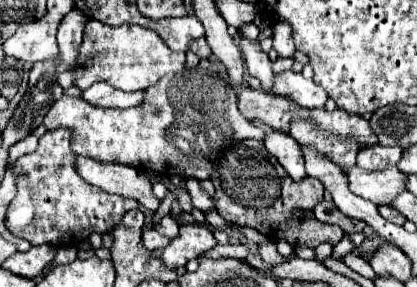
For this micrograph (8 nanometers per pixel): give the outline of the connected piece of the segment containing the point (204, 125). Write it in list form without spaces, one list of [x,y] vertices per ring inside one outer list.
[[[189,68],[163,76],[147,90],[147,100],[129,110],[95,108],[89,102],[83,102],[83,98],[61,96],[45,114],[43,124],[47,130],[57,126],[71,128],[73,148],[81,156],[139,170],[153,170],[163,176],[177,174],[199,180],[211,178],[213,162],[223,148],[239,140],[263,140],[265,136],[261,128],[241,116],[237,94],[225,80]]]

